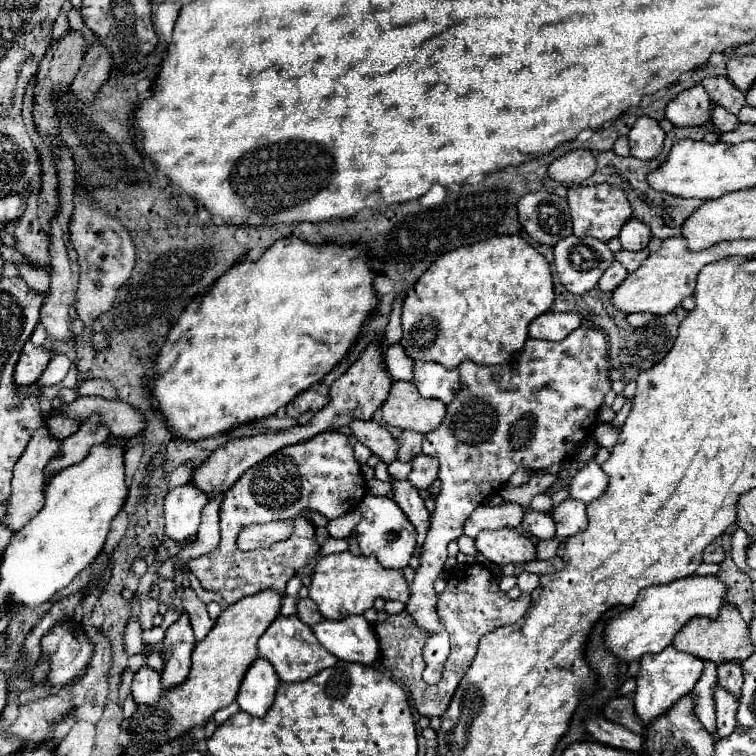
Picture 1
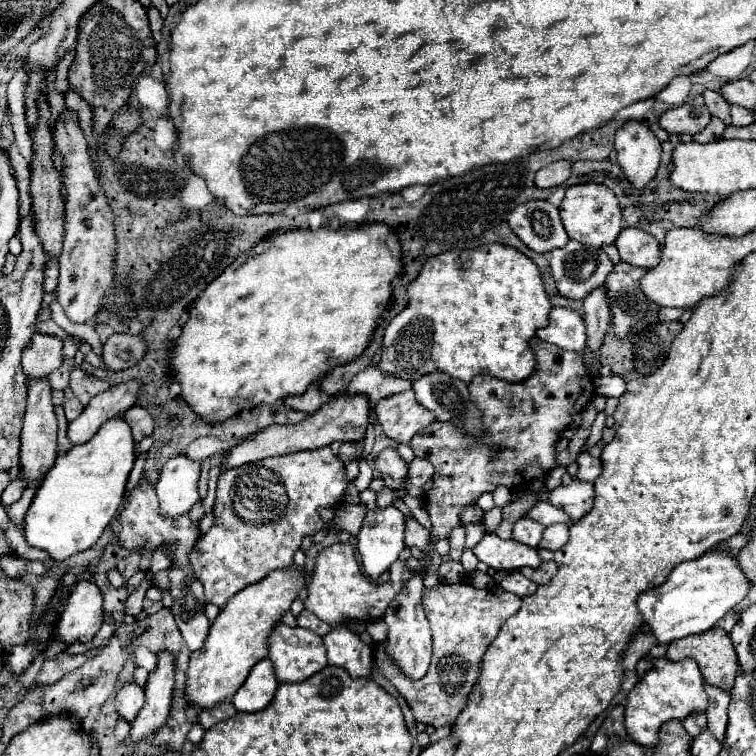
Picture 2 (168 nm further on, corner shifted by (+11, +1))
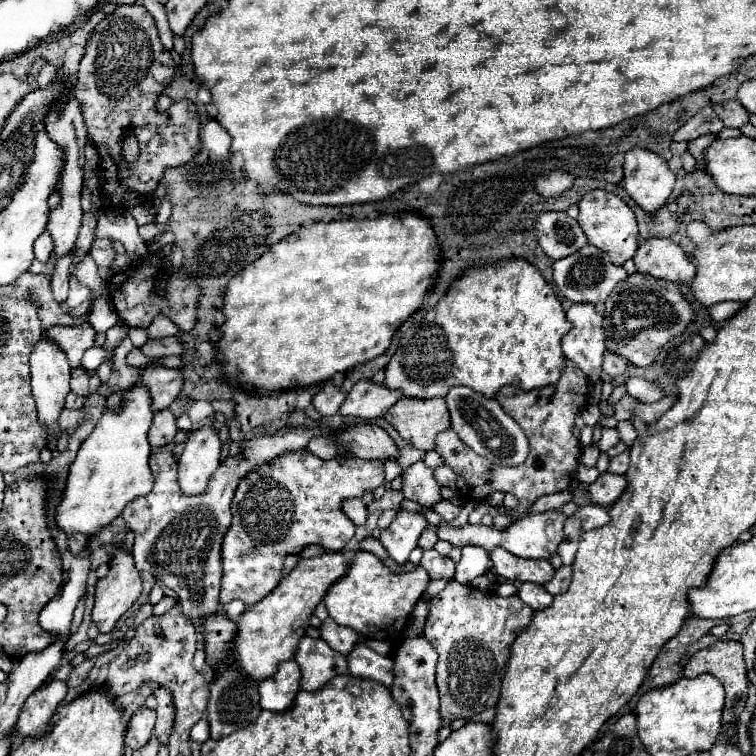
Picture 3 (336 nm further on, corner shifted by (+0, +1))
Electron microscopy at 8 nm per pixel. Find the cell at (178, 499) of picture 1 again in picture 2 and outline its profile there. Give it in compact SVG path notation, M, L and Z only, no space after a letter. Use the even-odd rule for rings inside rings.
M178 454L168 460L156 482L160 516L178 518L192 510L192 506L200 500L198 476L200 464L188 460L184 454Z

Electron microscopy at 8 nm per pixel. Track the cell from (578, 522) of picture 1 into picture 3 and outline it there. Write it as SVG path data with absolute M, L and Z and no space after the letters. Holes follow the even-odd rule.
M601 474L591 486L589 486L589 498L593 504L599 506L611 506L627 488L627 478L623 474Z

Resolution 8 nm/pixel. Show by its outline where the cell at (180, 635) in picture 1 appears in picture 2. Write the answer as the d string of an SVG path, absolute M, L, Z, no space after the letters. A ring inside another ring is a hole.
M164 650L164 654L158 654L156 670L148 676L146 704L142 706L136 720L132 722L132 730L128 738L130 746L142 742L160 726L164 726L170 712L174 682L176 682L176 660L172 658L172 654Z

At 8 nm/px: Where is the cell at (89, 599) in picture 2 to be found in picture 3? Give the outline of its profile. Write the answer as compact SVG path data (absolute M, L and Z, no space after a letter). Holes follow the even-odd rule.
M119 544L113 548L111 560L109 560L109 572L97 582L97 594L95 594L95 608L93 608L93 622L99 626L99 632L111 632L117 624L117 620L135 604L135 600L141 596L141 574L135 568L135 562L131 558L131 552Z

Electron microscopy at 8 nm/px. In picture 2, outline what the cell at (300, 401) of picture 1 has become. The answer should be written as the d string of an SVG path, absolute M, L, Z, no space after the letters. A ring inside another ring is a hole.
M308 386L308 390L300 396L292 396L292 398L286 398L284 400L284 406L290 408L290 410L302 410L306 414L312 414L316 412L320 406L322 406L322 398L320 398L320 390L318 386Z

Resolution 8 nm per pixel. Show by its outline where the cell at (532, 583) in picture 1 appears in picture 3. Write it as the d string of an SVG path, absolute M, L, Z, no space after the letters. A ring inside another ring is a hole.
M531 582L521 584L517 596L519 596L527 606L531 606L533 610L545 610L545 608L551 606L551 602L553 602L553 596L547 594L547 590L545 590L543 586L531 584Z

